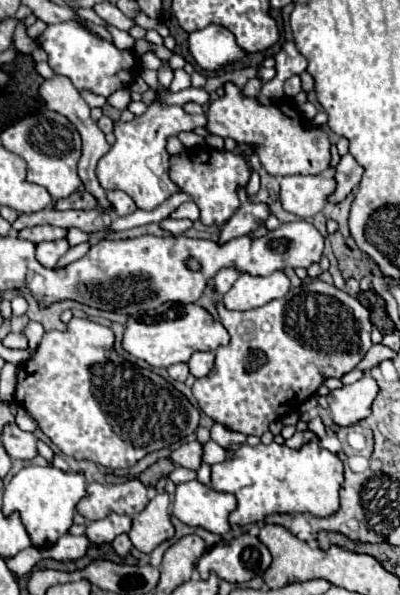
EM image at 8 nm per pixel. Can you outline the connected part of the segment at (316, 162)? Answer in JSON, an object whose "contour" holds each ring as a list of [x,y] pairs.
{"contour":[[[234,82],[224,84],[224,96],[210,102],[206,112],[208,132],[220,138],[232,138],[238,144],[248,144],[254,148],[254,154],[260,158],[262,166],[272,176],[290,176],[290,174],[320,174],[328,168],[330,162],[330,140],[328,134],[320,128],[308,130],[302,114],[294,104],[284,98],[272,104],[260,104],[256,98],[242,94],[242,88]]]}

